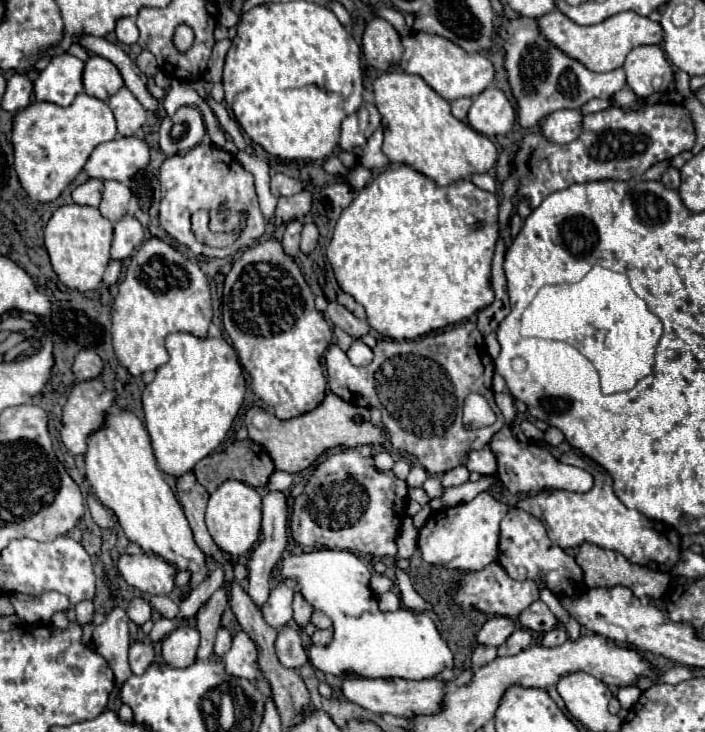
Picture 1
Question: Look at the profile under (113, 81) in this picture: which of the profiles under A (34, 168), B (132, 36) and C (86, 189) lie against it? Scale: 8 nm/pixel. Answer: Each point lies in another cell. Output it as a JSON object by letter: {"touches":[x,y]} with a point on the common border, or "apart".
{"A":{"touches":[95,96]},"B":"apart","C":"apart"}

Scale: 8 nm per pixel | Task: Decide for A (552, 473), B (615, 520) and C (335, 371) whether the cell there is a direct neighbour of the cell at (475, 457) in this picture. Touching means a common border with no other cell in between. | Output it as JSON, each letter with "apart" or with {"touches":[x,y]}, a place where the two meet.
{"A":{"touches":[495,456]},"B":"apart","C":{"touches":[471,451]}}

